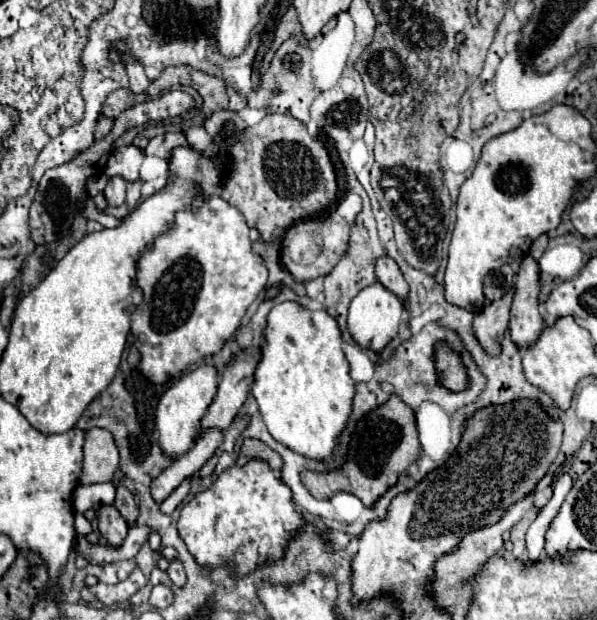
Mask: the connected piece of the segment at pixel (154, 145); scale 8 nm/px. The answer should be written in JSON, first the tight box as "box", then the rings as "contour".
{"box":[144,133,188,159],"contour":[[[164,133],[164,135],[156,135],[150,139],[148,147],[144,149],[146,155],[156,155],[162,159],[168,159],[170,149],[176,145],[188,145],[182,133]]]}

